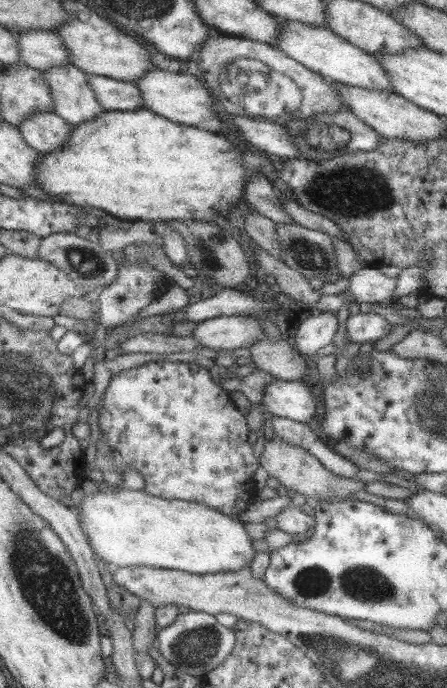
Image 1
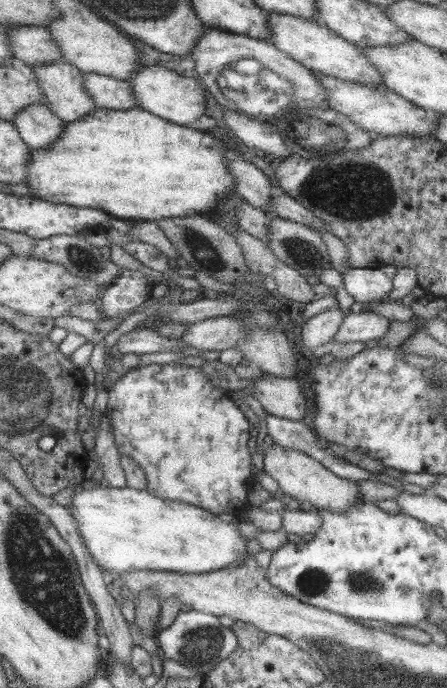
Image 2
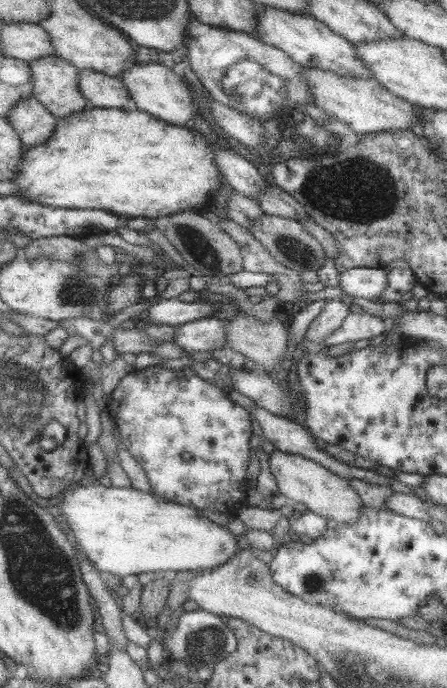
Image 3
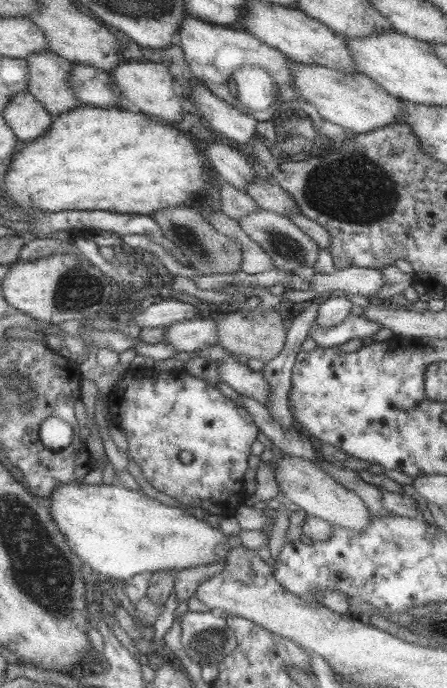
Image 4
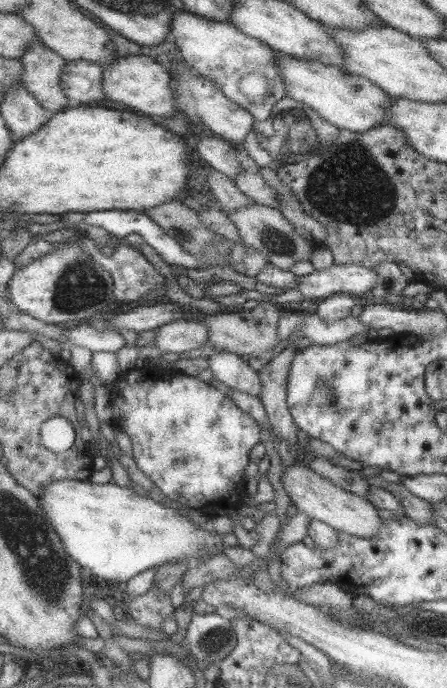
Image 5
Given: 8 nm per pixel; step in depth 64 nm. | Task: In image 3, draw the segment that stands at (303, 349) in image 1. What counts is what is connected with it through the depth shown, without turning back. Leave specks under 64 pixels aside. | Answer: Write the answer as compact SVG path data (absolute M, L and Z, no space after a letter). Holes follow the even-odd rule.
M325 300L323 310L309 324L305 332L305 340L321 344L323 338L327 338L333 330L337 330L345 322L345 318L351 314L349 310L351 310L351 304L347 306L343 300Z

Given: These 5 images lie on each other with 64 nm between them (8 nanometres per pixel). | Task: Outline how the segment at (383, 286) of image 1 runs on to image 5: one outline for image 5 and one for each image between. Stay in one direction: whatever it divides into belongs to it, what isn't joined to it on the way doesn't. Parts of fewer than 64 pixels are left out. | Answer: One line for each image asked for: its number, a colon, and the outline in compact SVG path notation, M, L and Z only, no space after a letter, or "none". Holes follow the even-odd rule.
2: M351 268L341 278L345 292L359 304L385 302L393 286L381 268Z
3: M349 268L345 272L337 272L337 288L351 298L377 300L387 288L387 276L381 268Z
4: M349 266L335 270L331 274L313 274L309 280L309 290L313 296L327 296L331 292L345 292L347 296L363 296L373 300L375 292L383 284L381 272L373 268Z
5: M343 264L327 270L313 270L307 276L295 278L293 290L303 296L303 300L323 300L335 294L361 296L371 294L375 286L375 272L357 264Z

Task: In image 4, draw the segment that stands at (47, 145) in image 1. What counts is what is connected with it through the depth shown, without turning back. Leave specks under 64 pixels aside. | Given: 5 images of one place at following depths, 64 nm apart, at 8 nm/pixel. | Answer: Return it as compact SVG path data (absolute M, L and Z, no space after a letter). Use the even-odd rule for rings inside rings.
M17 92L5 104L1 116L19 142L35 140L37 136L45 134L53 122L53 116L29 92Z

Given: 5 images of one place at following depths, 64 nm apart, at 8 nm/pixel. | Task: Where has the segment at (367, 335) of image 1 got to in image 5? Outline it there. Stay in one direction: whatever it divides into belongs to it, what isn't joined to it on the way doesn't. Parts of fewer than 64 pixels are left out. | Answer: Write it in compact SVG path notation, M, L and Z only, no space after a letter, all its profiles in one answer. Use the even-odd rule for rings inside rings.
M279 308L279 322L277 322L279 340L287 340L293 332L299 332L299 336L319 346L349 340L359 332L369 332L373 336L373 330L361 324L359 318L353 318L353 316L345 316L341 320L329 322L329 320L321 320L317 314L297 314L297 312Z

